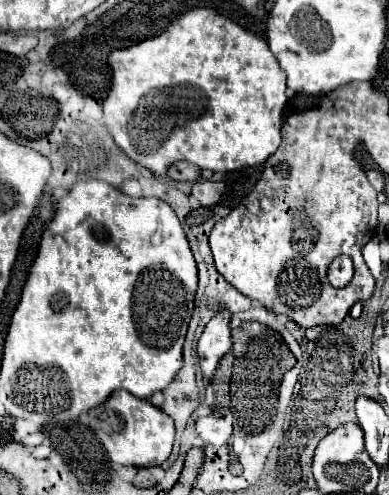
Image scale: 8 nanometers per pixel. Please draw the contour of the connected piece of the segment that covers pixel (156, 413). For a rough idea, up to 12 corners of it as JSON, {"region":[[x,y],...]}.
{"region":[[114,391],[86,423],[110,465],[162,465],[174,421]]}

